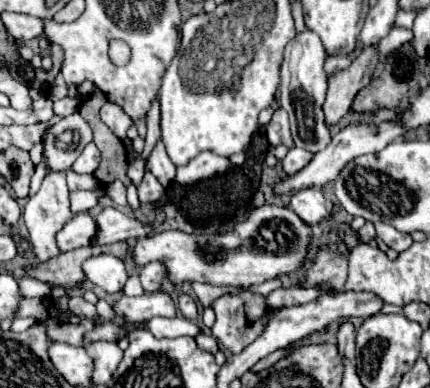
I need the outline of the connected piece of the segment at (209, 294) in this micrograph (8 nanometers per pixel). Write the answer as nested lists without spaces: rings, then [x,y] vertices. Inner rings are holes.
[[[192,283],[192,289],[202,303],[202,307],[212,307],[212,301],[220,299],[224,293],[242,293],[240,287],[216,287],[216,285],[204,285],[204,283]]]

